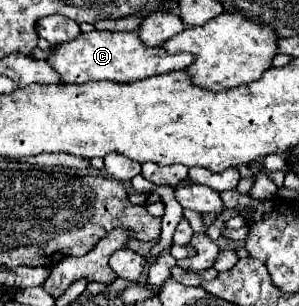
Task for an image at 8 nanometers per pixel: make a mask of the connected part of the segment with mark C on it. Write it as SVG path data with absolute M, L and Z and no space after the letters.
M90 32L80 34L76 40L60 44L54 54L50 54L48 64L60 72L62 80L68 84L84 84L92 80L114 80L114 82L136 82L158 74L168 74L174 70L184 70L192 64L188 52L168 54L164 48L148 48L138 40L138 32Z

